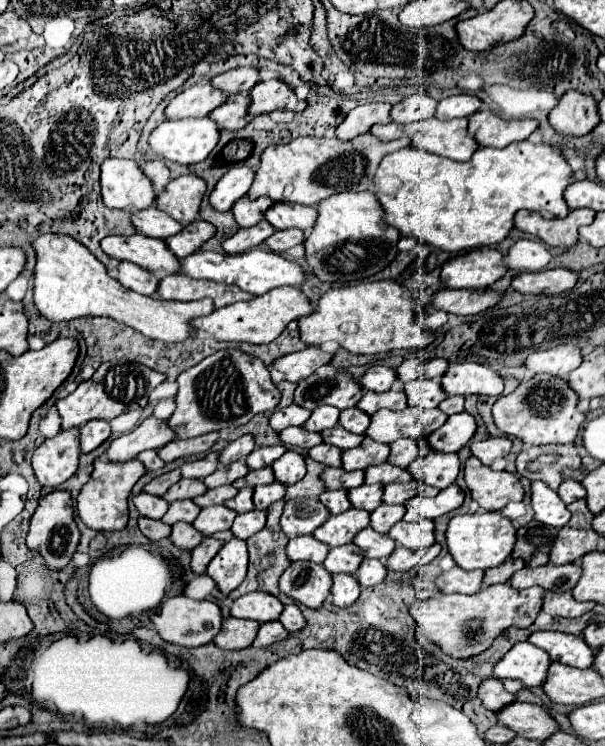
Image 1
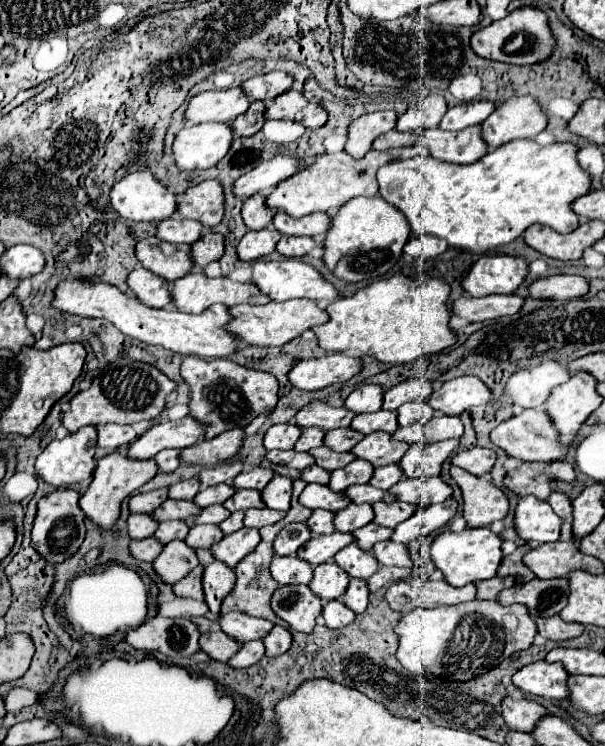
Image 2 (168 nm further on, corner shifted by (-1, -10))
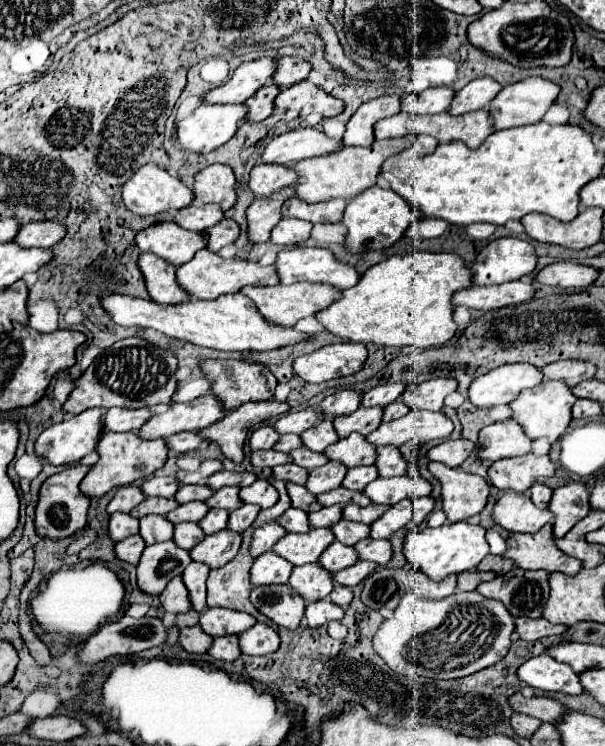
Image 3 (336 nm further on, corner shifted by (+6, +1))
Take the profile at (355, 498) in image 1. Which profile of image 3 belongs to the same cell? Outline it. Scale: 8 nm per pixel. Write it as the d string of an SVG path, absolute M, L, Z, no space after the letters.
M330 505L330 507L324 507L324 509L308 515L308 523L314 529L316 527L332 527L340 519L342 519L342 507L340 505Z

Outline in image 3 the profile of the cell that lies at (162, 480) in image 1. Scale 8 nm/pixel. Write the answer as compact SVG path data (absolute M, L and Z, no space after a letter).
M126 485L126 487L120 487L114 495L114 499L108 503L106 511L108 515L112 513L130 513L140 501L144 501L144 493L140 491L140 487L134 487L134 485Z

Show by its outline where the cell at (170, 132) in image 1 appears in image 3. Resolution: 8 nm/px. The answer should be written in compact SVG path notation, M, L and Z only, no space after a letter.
M202 103L190 117L178 121L178 143L186 151L208 153L224 145L238 131L238 123L246 119L248 107Z

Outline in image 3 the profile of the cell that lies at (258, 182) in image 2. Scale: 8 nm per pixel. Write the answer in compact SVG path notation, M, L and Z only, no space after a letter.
M300 127L294 131L288 131L272 143L262 153L260 163L280 163L280 165L292 165L300 159L308 157L322 157L328 153L336 153L336 149L342 149L342 139L326 137L322 131L312 127Z

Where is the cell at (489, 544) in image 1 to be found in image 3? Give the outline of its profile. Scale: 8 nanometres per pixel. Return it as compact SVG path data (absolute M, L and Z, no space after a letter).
M468 521L462 523L444 523L436 529L426 527L420 535L422 543L418 549L418 555L412 559L416 565L416 571L428 575L432 581L442 581L452 573L462 573L474 569L482 557L488 555L488 543L484 539L484 527L480 525L470 525Z

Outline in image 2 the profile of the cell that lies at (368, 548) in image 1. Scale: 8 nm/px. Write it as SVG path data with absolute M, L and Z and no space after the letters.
M355 542L337 552L333 560L353 578L367 580L379 570L379 562L375 560L375 556L371 556L371 552L367 550L361 550Z

